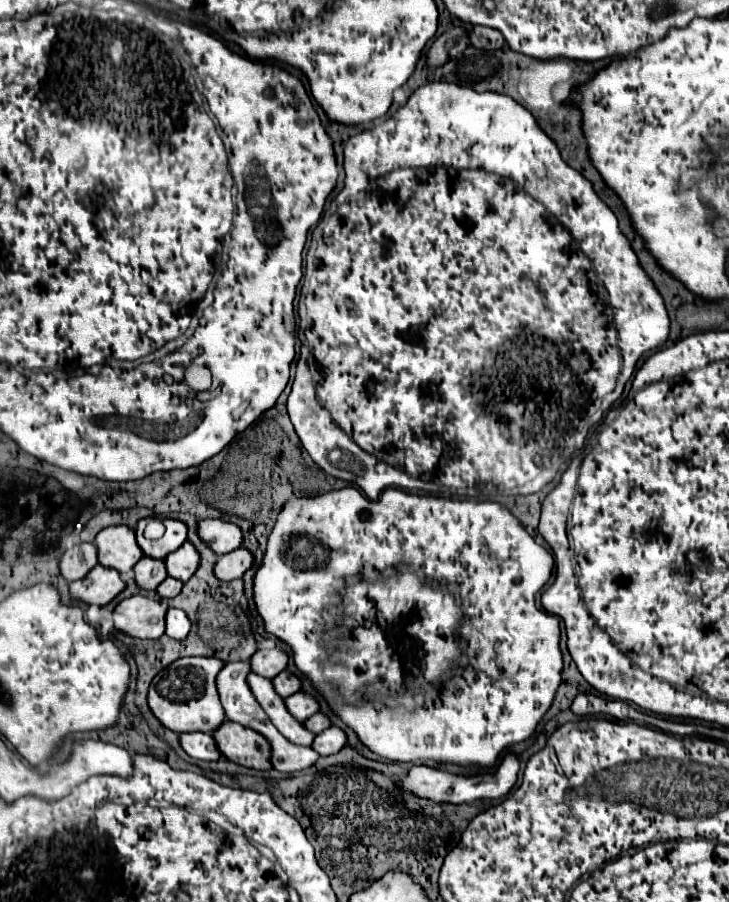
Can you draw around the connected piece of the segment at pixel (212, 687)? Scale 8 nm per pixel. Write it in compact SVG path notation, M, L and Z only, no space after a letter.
M188 656L174 660L168 668L158 672L158 676L150 684L148 704L158 720L178 732L214 732L226 720L226 712L218 698L216 676L226 666L224 660L214 656Z

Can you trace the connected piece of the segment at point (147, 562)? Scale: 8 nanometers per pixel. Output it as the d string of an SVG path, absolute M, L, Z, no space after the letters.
M142 556L138 560L138 564L134 566L134 578L136 578L136 584L140 588L156 590L158 584L168 578L166 564L162 560L156 560L156 558L150 558L150 556Z

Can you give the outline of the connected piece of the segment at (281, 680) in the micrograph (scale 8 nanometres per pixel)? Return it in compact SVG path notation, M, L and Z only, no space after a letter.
M284 670L284 672L280 672L280 674L274 678L274 688L276 688L276 692L278 692L282 698L286 698L286 696L298 692L298 690L302 688L302 682L300 682L300 678L298 678L296 674Z

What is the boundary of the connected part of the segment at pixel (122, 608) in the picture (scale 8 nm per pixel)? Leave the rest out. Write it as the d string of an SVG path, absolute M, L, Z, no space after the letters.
M130 596L114 610L114 626L134 638L160 638L166 630L168 608L148 596Z

